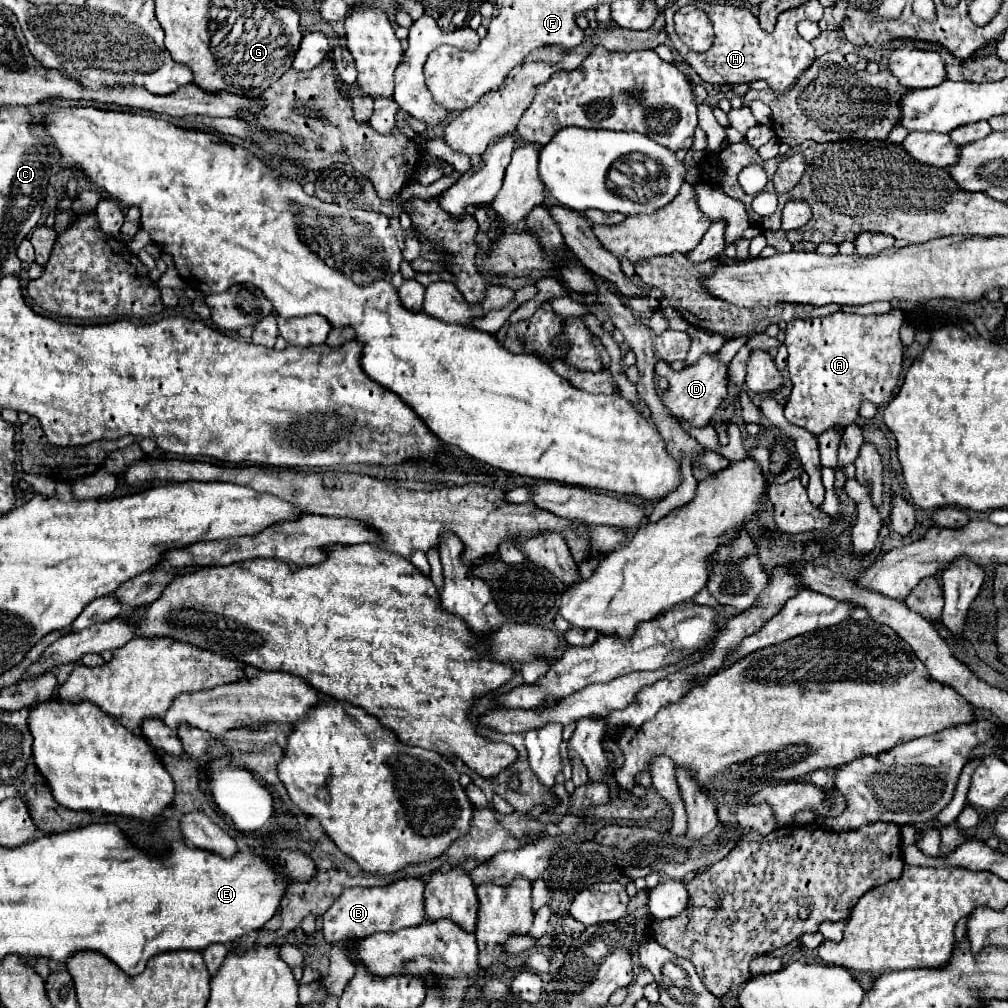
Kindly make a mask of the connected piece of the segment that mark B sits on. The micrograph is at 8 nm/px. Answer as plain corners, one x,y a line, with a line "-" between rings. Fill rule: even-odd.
402,878
388,886
376,888
348,888
322,916
322,934
326,942
350,942
376,932
394,932
418,926
424,916
424,882
420,878

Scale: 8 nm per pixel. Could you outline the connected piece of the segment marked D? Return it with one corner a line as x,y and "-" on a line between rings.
714,354
700,358
696,364
674,372
664,360
656,362
656,374
664,376
670,382
670,388
662,394
662,404
670,410
670,414
678,422
686,422
692,428
704,428
710,424
712,414
722,404
726,392
728,392
728,366
722,362
716,362

